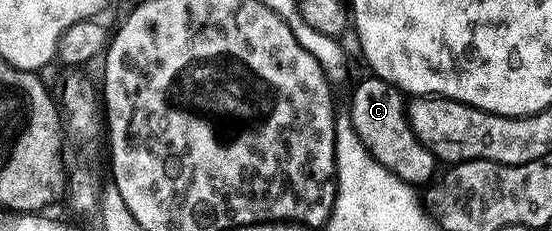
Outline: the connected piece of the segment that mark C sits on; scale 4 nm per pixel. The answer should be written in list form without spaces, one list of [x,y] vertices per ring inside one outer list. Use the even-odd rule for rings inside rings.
[[[368,78],[354,89],[353,100],[347,108],[351,125],[355,133],[359,133],[359,141],[363,141],[367,153],[371,153],[371,157],[375,157],[375,161],[379,161],[383,169],[395,173],[395,177],[399,177],[404,183],[428,184],[438,174],[439,160],[433,156],[431,149],[420,143],[419,137],[414,135],[409,124],[406,96],[386,79]]]

